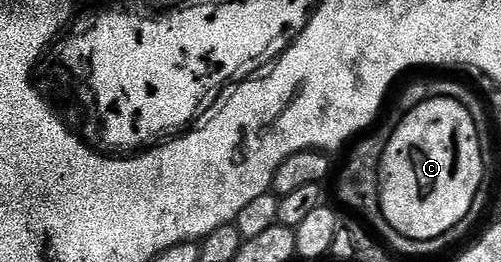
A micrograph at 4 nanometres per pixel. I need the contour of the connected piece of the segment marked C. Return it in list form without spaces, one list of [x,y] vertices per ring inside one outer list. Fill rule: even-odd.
[[[430,99],[406,112],[396,122],[395,132],[379,162],[379,204],[386,226],[403,235],[399,237],[404,240],[450,236],[450,231],[470,213],[479,195],[483,158],[485,152],[479,144],[479,130],[465,104],[452,99]]]

